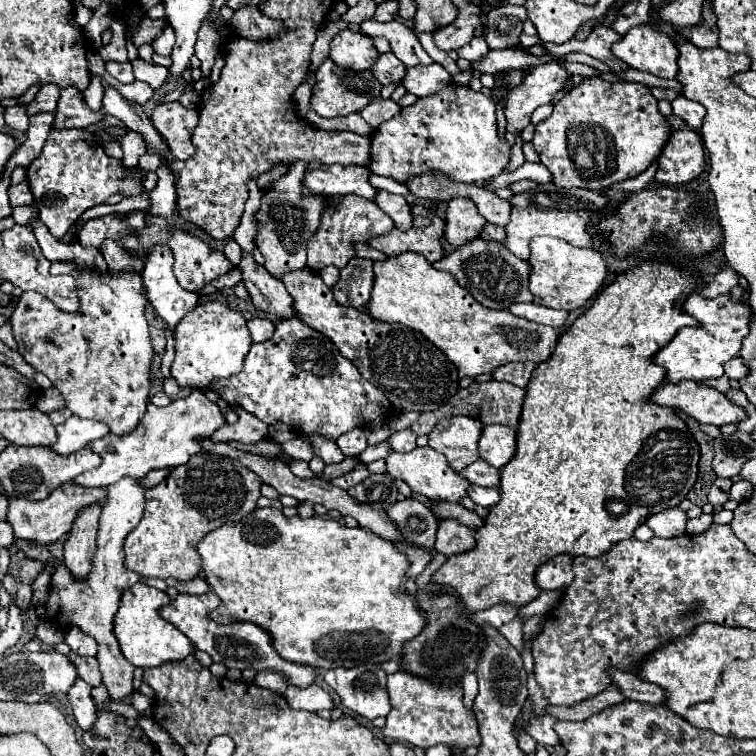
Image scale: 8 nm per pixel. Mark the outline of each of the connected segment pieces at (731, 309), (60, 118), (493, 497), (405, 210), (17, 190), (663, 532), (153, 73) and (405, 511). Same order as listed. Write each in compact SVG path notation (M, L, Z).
M689 295L683 303L683 309L693 315L701 327L683 327L671 339L667 347L663 347L653 361L667 369L667 381L679 383L683 379L705 381L713 377L721 377L725 373L723 365L737 357L741 351L741 341L749 333L749 323L753 319L753 309L745 301L733 301L731 295L719 295L715 299L705 299L703 295Z
M77 87L61 89L61 97L57 103L57 117L53 127L57 129L71 129L71 127L91 127L105 119L103 111L93 111L87 107L83 99L83 91Z
M471 485L469 487L469 497L481 505L481 507L493 507L497 505L497 501L501 501L501 491L495 487L479 487L479 485Z
M381 191L381 195L377 195L377 205L397 223L399 231L407 231L409 227L413 227L413 215L409 211L409 203L405 197Z
M23 181L19 185L11 185L9 187L9 199L11 199L11 205L13 207L31 205L33 203L33 193L29 189L29 181Z
M679 507L665 509L657 515L651 515L647 519L647 525L653 529L657 537L669 539L669 537L681 537L687 533L687 513Z
M137 57L133 61L133 73L135 73L135 79L149 83L153 89L159 89L163 85L163 81L167 79L169 69L167 67L161 67L161 65L147 63L141 57Z
M407 497L387 509L387 515L397 523L405 539L425 549L433 549L435 533L437 533L437 519L435 515L419 501Z

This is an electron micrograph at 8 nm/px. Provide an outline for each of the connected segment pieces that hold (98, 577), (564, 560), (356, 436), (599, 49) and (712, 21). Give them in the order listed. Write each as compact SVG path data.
M119 479L113 483L113 487L107 487L109 499L101 511L99 519L99 535L97 535L97 549L93 557L93 567L87 579L77 583L71 579L69 569L61 563L53 569L51 581L49 581L49 593L45 607L45 621L51 625L61 627L67 631L69 627L79 627L85 635L91 635L98 645L97 661L99 671L103 675L103 685L107 687L109 695L113 699L123 699L133 691L133 665L121 655L119 643L113 635L113 617L119 609L121 591L137 583L141 577L129 569L125 569L125 555L123 555L123 543L127 535L137 527L141 521L141 515L145 513L145 487L139 483L139 479Z
M561 555L561 557L549 559L535 573L537 587L541 591L553 591L553 589L567 587L567 583L573 581L571 565L573 565L573 557L571 555Z
M353 429L347 435L341 435L337 439L337 445L347 457L357 457L367 447L367 439L365 439L363 429Z
M595 27L589 37L585 41L570 39L569 41L556 45L551 42L542 42L542 46L548 54L554 57L561 57L571 52L582 52L603 61L611 71L615 73L623 73L629 67L625 67L625 63L621 63L621 59L617 59L615 55L611 55L611 45L613 41L619 41L621 35L615 33L611 27Z
M705 1L703 5L703 23L697 27L687 27L681 29L681 35L685 39L689 39L689 43L693 43L697 49L711 49L717 47L717 19L715 13L711 9L711 5Z

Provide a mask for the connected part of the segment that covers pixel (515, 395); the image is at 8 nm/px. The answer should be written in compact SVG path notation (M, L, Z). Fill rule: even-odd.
M487 381L487 383L471 383L467 389L459 389L453 399L449 399L449 403L445 403L443 407L439 407L437 411L429 411L429 413L421 413L421 417L411 425L415 435L429 435L429 431L437 425L437 421L441 417L455 417L455 415L469 415L475 417L479 421L483 421L485 425L491 423L499 423L499 425L507 425L507 427L517 427L519 419L521 419L521 409L523 409L523 399L525 399L525 389L515 387L511 383L505 381Z

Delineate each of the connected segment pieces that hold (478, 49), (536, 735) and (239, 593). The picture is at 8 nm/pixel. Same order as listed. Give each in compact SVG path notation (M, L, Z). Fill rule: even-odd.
M475 37L471 43L467 43L465 47L459 49L459 57L463 59L469 59L469 61L481 61L487 57L491 49L487 47L485 39L483 37Z
M543 715L543 717L531 717L531 723L527 723L527 733L539 743L539 745L557 745L557 733L555 733L555 723L553 715Z
M267 507L267 509L255 509L251 515L247 515L247 519L241 519L239 523L229 523L217 531L211 531L197 545L197 551L201 555L201 569L205 573L207 583L211 585L215 595L221 597L221 605L219 605L219 609L215 609L211 613L211 617L217 623L251 621L251 623L267 629L273 635L275 649L279 651L279 655L293 663L305 663L305 665L311 665L317 669L333 669L333 667L353 667L353 665L361 665L361 663L385 663L389 659L401 659L405 641L415 639L415 635L419 635L419 631L423 631L425 623L427 623L425 611L419 611L417 595L409 595L405 591L407 569L409 569L407 555L401 549L397 549L393 543L381 539L379 535L373 535L369 529L363 529L363 527L347 527L335 519L319 517L319 515L313 515L309 519L301 519L295 515L295 517L287 519L281 511Z

